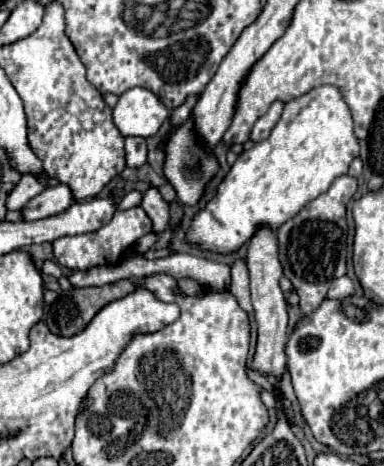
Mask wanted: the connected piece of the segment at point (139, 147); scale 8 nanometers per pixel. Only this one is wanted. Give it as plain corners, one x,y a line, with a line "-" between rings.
135,136
125,138
125,162
129,168
139,168
147,162
145,138
135,138

